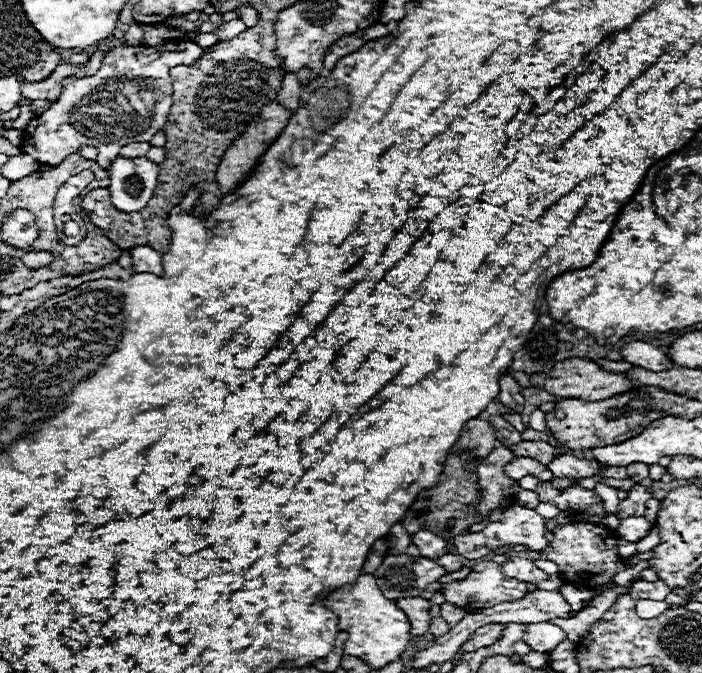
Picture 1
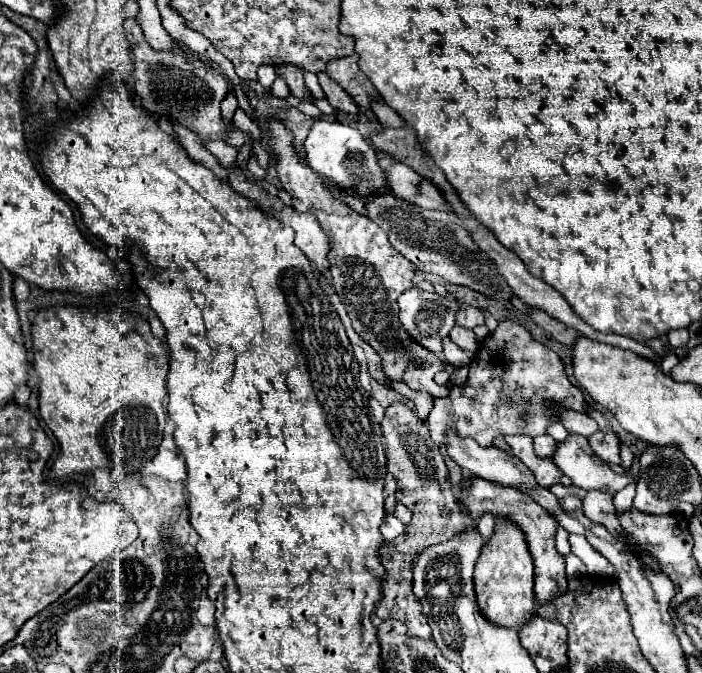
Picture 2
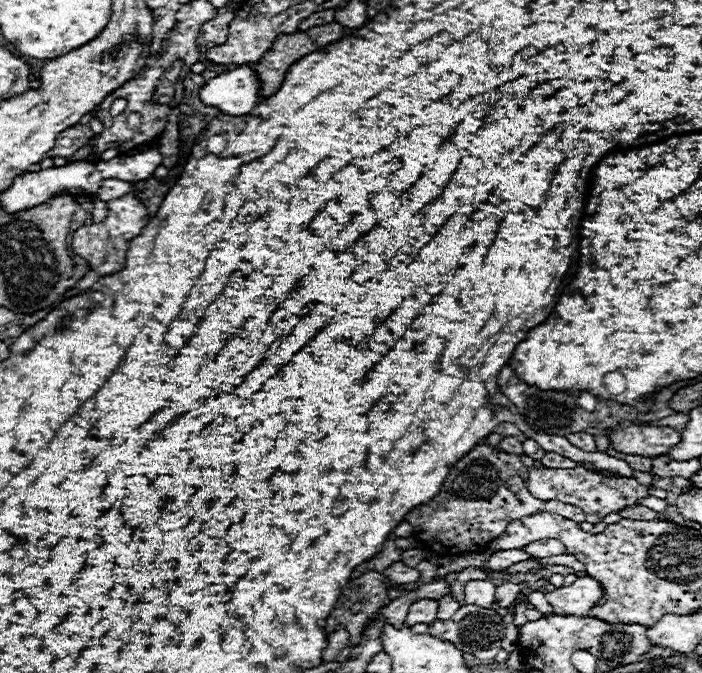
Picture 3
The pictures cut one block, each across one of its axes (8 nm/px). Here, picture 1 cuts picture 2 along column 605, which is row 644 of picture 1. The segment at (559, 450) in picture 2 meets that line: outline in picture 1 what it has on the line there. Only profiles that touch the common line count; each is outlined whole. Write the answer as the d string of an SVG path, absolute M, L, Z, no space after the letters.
M486 624L486 626L478 628L474 632L474 636L470 636L470 640L466 640L466 644L460 646L458 652L464 654L464 652L474 652L478 648L490 646L490 644L494 644L500 638L502 630L504 630L504 624Z

